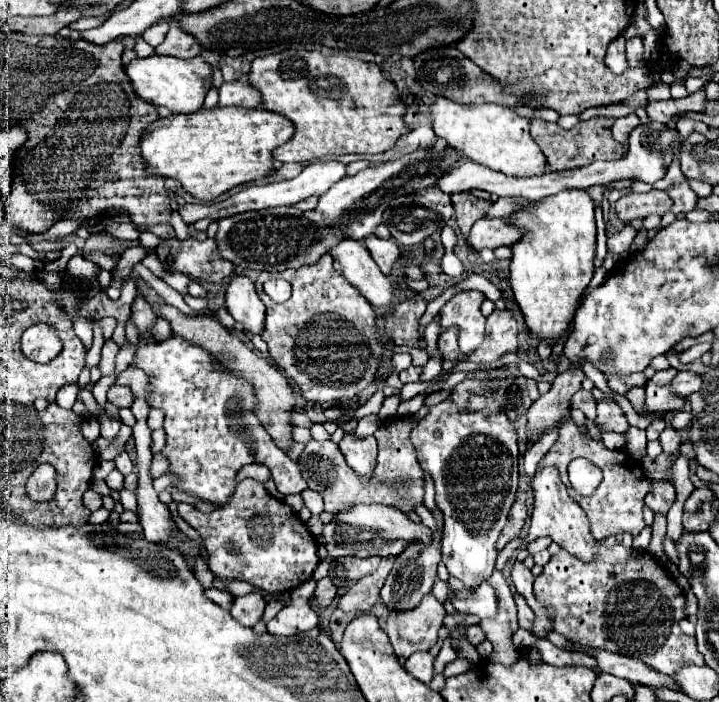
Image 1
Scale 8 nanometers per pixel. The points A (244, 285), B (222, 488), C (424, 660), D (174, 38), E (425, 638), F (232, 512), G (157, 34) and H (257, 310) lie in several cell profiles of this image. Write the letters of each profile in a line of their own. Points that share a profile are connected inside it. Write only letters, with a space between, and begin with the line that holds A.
A H
B
C
D
E
F
G

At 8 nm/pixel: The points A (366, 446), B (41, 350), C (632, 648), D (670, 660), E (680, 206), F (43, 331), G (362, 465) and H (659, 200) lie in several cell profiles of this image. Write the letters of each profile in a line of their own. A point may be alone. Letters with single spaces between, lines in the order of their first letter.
A G
B F
C D
E
H

